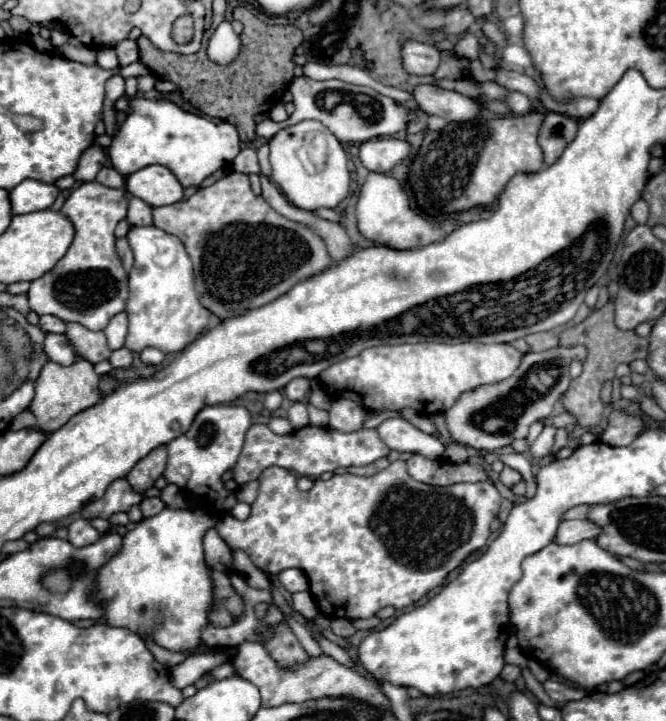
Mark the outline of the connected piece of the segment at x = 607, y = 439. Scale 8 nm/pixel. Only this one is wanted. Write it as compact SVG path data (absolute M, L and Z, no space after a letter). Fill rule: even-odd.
M611 412L609 424L601 434L601 442L609 446L627 446L643 430L641 418L629 416L625 412Z

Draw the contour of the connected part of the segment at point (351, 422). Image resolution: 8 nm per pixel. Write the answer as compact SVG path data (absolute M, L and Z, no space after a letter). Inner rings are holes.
M335 398L329 410L329 426L341 432L361 430L365 418L367 418L367 410L347 398Z

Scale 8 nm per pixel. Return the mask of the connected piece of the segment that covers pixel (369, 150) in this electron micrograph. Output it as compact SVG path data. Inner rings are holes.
M375 138L359 146L359 160L369 172L389 172L409 154L409 142L395 138Z

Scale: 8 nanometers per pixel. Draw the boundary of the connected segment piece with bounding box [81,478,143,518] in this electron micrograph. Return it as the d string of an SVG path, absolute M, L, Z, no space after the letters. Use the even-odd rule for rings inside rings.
M119 478L113 484L109 484L103 498L89 502L83 508L81 516L83 518L109 518L117 512L129 512L129 508L133 504L139 504L141 500L143 500L143 496L139 492L135 492L129 486L129 482L125 478Z

